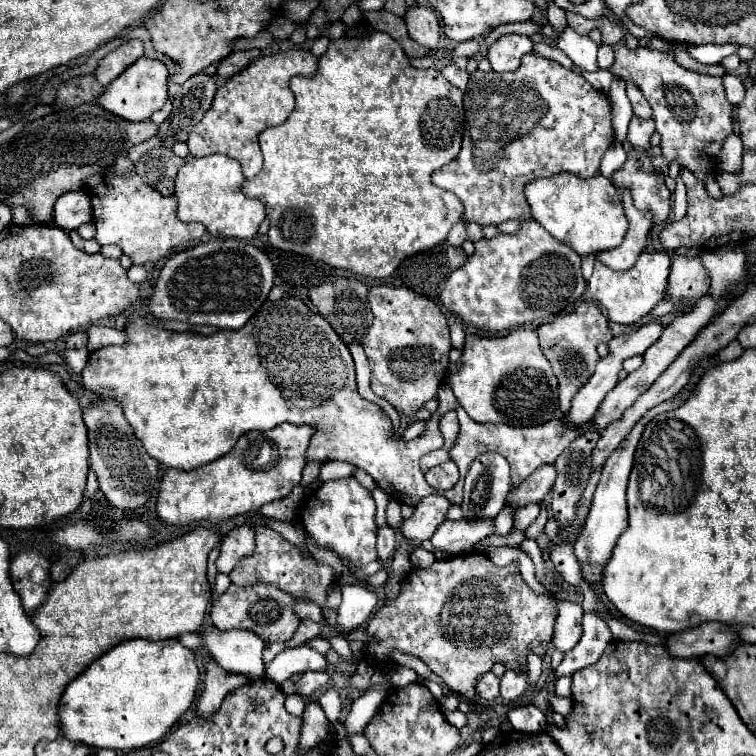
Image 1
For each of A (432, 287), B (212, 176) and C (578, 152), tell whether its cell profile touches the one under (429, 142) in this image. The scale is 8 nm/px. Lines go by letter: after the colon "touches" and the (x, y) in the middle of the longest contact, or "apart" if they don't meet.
A: touches (417, 252)
B: touches (253, 197)
C: touches (453, 159)

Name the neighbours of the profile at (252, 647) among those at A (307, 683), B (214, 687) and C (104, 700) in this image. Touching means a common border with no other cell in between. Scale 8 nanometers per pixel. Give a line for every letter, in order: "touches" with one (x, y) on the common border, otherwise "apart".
A: apart
B: touches (225, 669)
C: touches (183, 644)

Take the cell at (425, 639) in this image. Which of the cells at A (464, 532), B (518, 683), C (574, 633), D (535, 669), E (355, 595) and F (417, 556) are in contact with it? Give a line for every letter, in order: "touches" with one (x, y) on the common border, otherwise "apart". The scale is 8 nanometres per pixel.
A: touches (459, 554)
B: touches (516, 671)
C: touches (555, 623)
D: touches (527, 655)
E: touches (371, 616)
F: touches (424, 567)

